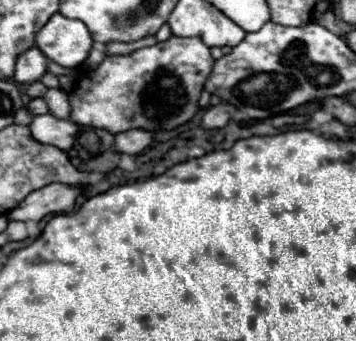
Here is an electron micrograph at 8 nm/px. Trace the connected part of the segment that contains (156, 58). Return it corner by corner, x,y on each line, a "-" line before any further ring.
178,36
130,56
106,56
100,70
96,68
84,74
70,92
70,120
78,126
104,128
112,134
130,128
146,128
152,132
174,130
196,114
198,98
212,64
210,48
200,38

